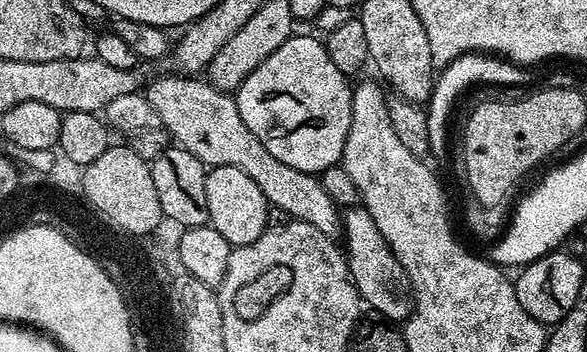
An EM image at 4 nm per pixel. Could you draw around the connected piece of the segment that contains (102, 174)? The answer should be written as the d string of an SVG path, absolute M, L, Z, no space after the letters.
M115 144L108 145L105 152L101 152L101 156L97 156L97 160L93 160L93 164L82 167L82 197L87 198L87 206L90 209L97 209L108 214L112 221L119 222L124 235L141 234L141 236L152 235L158 227L158 222L164 218L161 212L161 200L157 200L157 188L153 188L153 176L151 175L151 163L141 160L141 156L137 156L137 152L131 150L130 145L123 144L123 146L115 146Z

